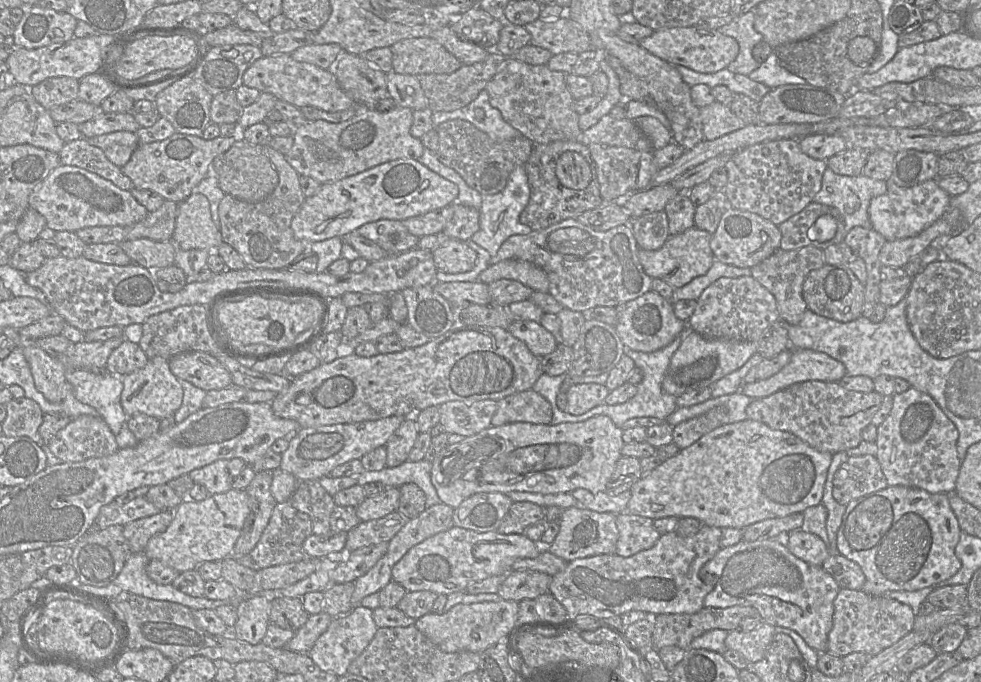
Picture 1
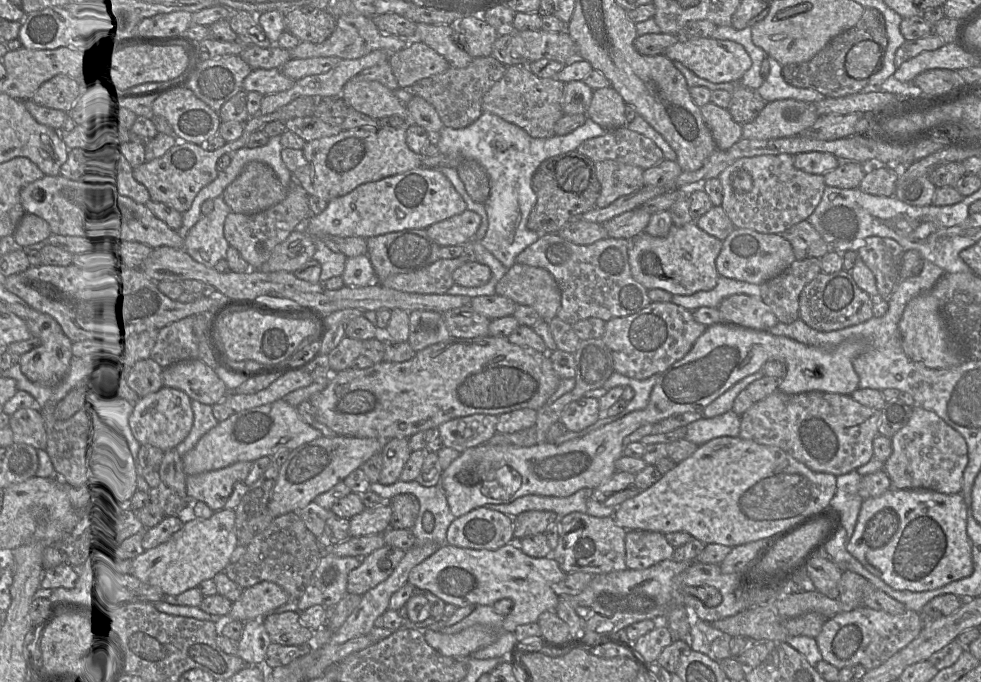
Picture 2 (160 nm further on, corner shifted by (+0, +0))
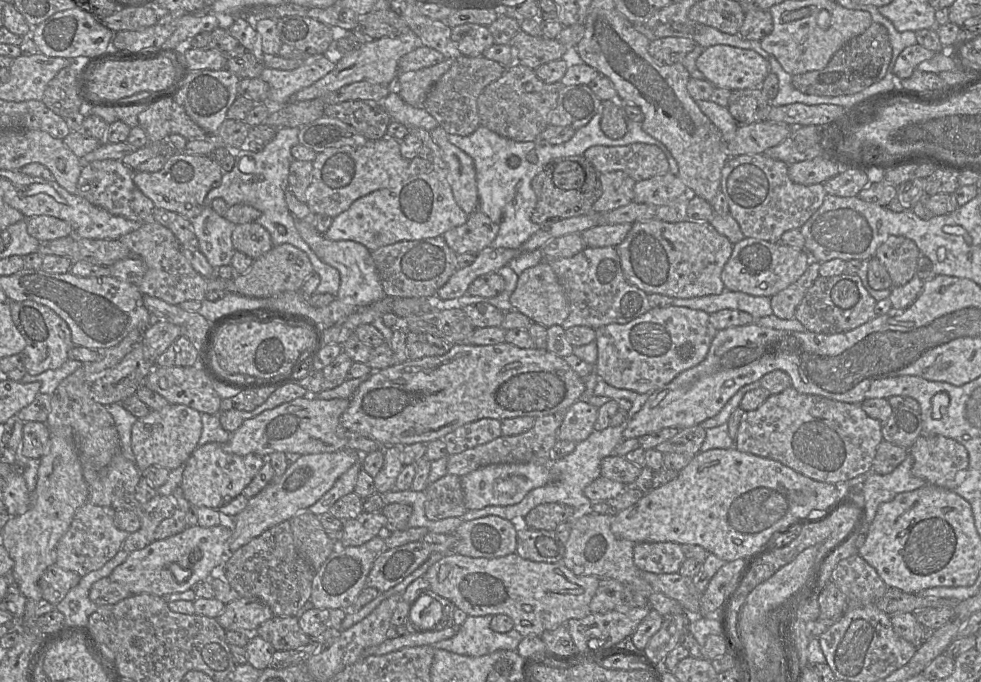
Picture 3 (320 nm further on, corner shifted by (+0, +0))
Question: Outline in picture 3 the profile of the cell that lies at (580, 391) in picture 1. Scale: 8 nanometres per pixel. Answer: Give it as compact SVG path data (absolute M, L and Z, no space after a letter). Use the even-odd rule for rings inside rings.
M578 400L566 411L558 430L558 440L574 443L585 440L593 431L598 417L598 408L586 400Z

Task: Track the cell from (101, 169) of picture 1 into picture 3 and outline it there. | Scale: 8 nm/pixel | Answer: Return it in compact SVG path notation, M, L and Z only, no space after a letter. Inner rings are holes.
M121 160L93 161L83 165L77 181L77 194L88 202L131 221L145 222L150 219L153 202L133 183L134 171L124 166Z

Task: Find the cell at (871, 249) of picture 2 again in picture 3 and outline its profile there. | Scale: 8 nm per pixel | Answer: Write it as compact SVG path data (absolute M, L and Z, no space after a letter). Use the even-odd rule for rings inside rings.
M889 236L875 252L875 257L888 271L893 287L902 286L915 275L921 252L917 245L904 236Z

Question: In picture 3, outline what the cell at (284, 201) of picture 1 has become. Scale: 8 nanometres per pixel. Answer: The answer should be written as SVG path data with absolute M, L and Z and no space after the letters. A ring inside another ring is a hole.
M256 221L236 225L232 232L232 243L236 251L253 260L273 248L270 233Z

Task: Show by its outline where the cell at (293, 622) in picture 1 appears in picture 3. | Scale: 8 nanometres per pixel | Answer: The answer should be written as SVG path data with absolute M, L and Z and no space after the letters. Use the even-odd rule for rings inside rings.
M274 616L261 624L254 633L269 642L276 651L294 650L306 646L312 640L301 630L297 616Z

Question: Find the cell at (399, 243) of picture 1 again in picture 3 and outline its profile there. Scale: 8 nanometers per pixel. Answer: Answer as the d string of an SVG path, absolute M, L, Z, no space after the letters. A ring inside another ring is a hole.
M442 236L404 240L372 251L374 264L385 296L393 298L429 298L458 270L457 254Z

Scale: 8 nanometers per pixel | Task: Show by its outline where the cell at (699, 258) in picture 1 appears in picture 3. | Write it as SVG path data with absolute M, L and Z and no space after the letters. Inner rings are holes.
M657 218L633 223L624 241L617 246L617 253L626 280L645 293L660 294L672 298L690 299L719 295L725 286L721 279L722 270L729 260L733 244L721 235L710 223L683 221L668 223Z

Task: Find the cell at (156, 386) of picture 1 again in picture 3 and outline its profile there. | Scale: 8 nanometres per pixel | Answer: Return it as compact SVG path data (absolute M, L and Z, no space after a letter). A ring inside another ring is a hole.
M168 404L136 420L131 430L131 446L138 471L155 465L169 471L184 465L195 449L202 433L201 413L182 404Z

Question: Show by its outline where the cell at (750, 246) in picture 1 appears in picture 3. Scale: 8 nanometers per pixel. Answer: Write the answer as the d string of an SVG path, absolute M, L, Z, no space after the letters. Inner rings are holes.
M744 237L733 244L732 254L722 270L721 279L728 290L771 298L796 282L805 273L810 262L811 257L805 249Z

